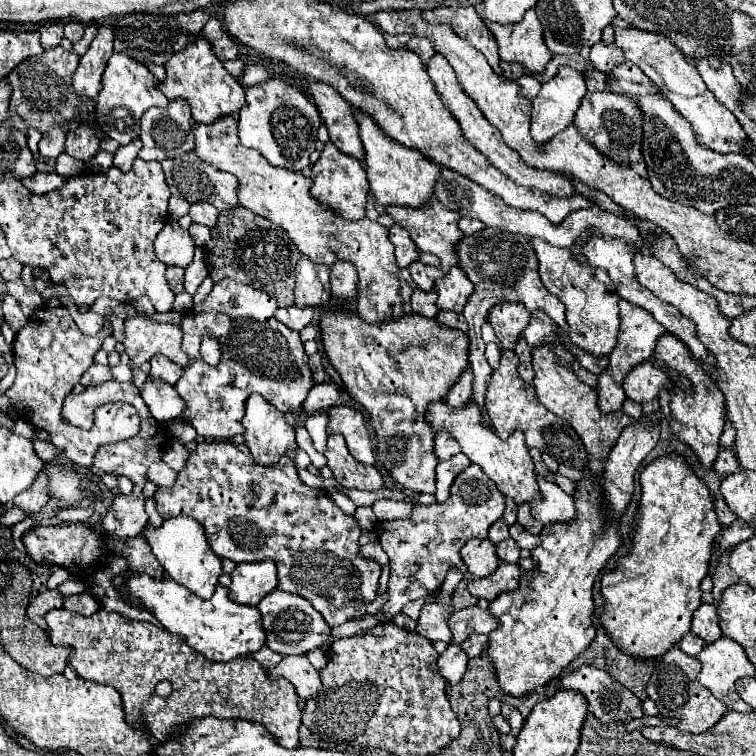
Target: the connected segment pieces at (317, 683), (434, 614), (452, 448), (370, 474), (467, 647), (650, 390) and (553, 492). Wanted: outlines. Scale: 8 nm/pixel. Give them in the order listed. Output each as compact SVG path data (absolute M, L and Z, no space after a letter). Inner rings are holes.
M285 656L277 666L269 668L267 672L271 678L287 678L295 686L301 702L315 698L323 688L319 672L309 664L307 656Z
M435 602L423 604L419 620L417 620L417 632L429 638L431 642L437 642L437 640L449 642L451 630L447 620L451 614L453 614L451 604L435 604Z
M447 432L435 436L435 456L439 462L453 458L459 452L459 444L455 442L455 438L451 438Z
M329 436L327 439L327 466L333 470L335 480L343 488L357 488L357 490L379 490L385 486L383 474L375 466L365 466L357 462L349 450L343 438Z
M471 634L461 646L463 646L463 650L469 656L479 656L487 648L487 642L489 642L487 636L483 636L483 634Z
M641 362L625 376L623 390L627 398L643 404L659 396L659 390L669 384L669 378L663 378L661 370L657 370L651 362Z
M535 474L537 484L539 484L539 494L541 498L531 502L531 512L537 520L543 524L553 524L553 522L569 522L575 516L575 504L569 494L565 494L555 482L545 480L543 476Z

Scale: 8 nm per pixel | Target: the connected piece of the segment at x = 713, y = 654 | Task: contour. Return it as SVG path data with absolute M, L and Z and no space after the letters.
M723 636L723 638L719 638L717 642L707 644L707 646L701 650L701 654L699 654L697 658L699 658L699 662L703 664L703 668L701 668L699 676L697 676L697 680L699 680L705 688L709 688L709 690L713 692L713 696L717 696L719 700L723 700L731 710L737 710L737 712L753 712L753 708L747 706L747 702L743 702L743 698L739 698L737 686L735 686L735 682L737 682L741 676L753 676L753 674L755 674L755 666L749 662L749 658L747 658L747 654L745 654L745 650L743 650L741 644L737 644L735 640Z

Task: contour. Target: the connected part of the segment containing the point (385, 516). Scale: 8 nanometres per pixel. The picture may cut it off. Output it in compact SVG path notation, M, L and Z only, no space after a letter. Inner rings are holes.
M377 500L373 504L373 512L379 522L391 522L399 518L411 518L413 516L413 504L411 502L393 502L393 500Z

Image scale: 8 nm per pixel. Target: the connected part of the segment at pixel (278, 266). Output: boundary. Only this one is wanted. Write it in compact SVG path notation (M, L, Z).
M243 206L219 212L217 224L211 228L211 240L205 246L205 264L213 282L233 278L235 282L263 288L269 294L275 294L281 308L293 304L293 270L299 258L297 246L287 238L287 232L281 226L251 214Z

